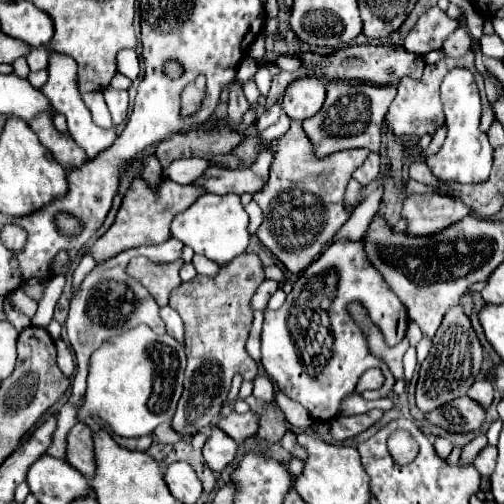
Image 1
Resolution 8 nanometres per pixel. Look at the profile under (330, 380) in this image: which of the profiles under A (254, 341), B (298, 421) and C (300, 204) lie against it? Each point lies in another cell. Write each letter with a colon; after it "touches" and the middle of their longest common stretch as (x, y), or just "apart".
A: touches (260, 336)
B: touches (296, 402)
C: touches (316, 257)

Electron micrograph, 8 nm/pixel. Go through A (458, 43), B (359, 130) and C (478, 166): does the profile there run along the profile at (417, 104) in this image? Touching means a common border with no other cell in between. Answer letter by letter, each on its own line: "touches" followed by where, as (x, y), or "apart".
A: touches (459, 56)
B: touches (390, 105)
C: touches (479, 92)

